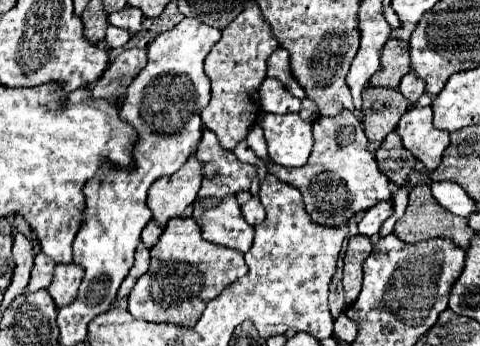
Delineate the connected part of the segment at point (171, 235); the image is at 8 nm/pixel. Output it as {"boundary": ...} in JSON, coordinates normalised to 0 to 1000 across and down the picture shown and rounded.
{"boundary":[[[356,630],[331,699],[315,717],[310,780],[285,809],[269,850],[269,902],[277,919],[402,948],[431,873],[460,850],[473,821],[510,792],[515,763],[506,734],[419,688],[419,659],[402,630]]]}

